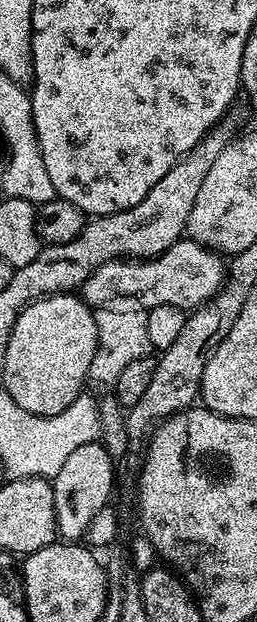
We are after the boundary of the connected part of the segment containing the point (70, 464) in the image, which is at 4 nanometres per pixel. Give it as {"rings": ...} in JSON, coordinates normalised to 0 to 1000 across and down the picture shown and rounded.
{"rings":[[[393,709],[311,715],[311,722],[292,722],[249,740],[233,760],[218,760],[202,772],[218,844],[245,868],[315,868],[358,844],[362,833],[432,807],[428,794],[444,789],[444,751],[451,741]]]}

